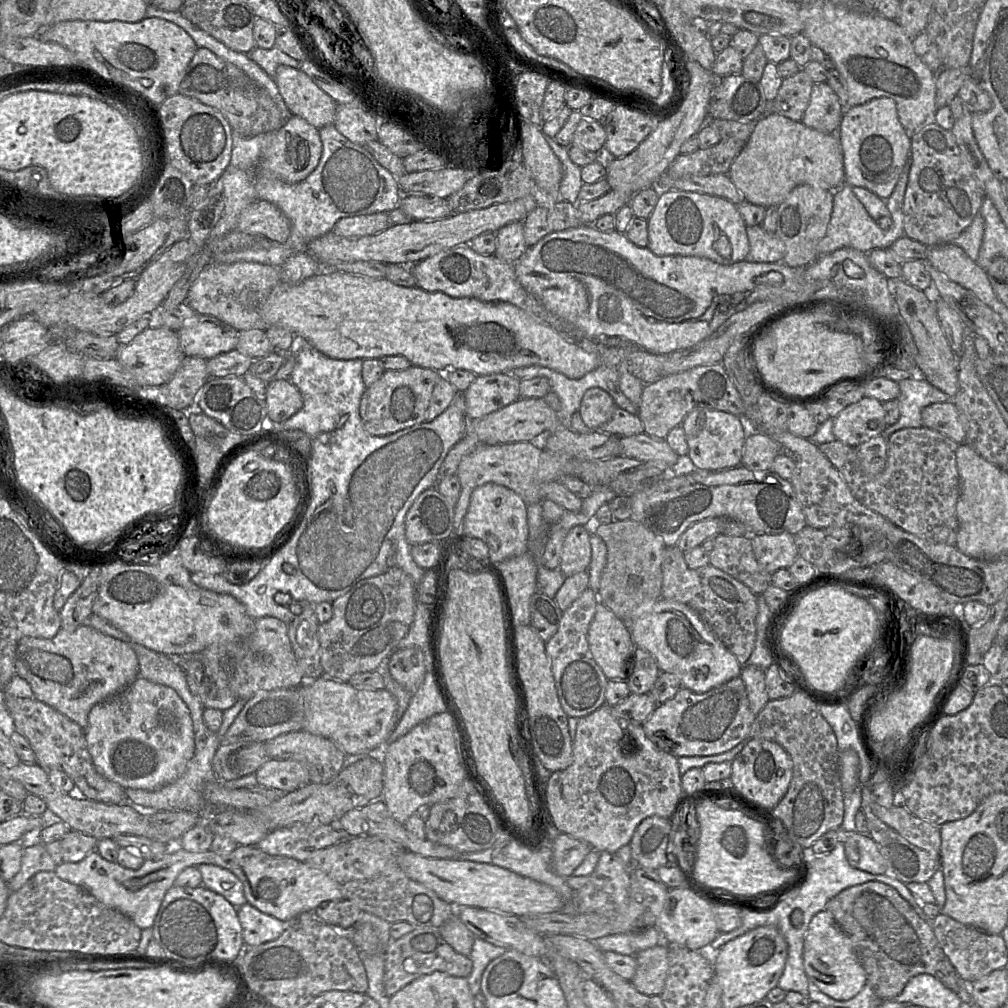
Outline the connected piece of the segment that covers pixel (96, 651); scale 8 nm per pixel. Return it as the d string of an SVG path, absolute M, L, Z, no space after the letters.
M84 624L75 630L60 629L52 638L21 638L16 647L14 665L16 675L29 683L35 699L54 708L84 730L88 726L89 712L96 704L115 696L139 676L139 662L130 644Z

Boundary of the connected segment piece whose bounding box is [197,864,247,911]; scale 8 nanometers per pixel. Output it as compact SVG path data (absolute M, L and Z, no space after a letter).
M201 864L197 868L202 877L202 886L224 897L236 911L246 904L243 885L232 872L211 864Z

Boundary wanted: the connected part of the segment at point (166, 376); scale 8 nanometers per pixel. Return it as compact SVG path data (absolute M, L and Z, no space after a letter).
M152 325L136 335L130 343L119 345L115 358L140 385L161 386L174 376L184 357L177 331Z

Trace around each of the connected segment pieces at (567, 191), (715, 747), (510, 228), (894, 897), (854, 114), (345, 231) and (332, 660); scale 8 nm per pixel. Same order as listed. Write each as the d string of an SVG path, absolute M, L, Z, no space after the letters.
M545 135L545 139L562 165L562 179L558 190L558 199L577 204L579 191L583 185L581 168L571 161L566 147L559 145L554 138L547 135Z
M740 676L704 693L681 687L674 697L658 704L642 724L646 736L675 757L711 756L727 752L749 738L756 715L749 706Z
M523 221L509 223L497 232L495 255L502 261L515 264L528 249L524 238Z
M869 881L841 891L825 905L851 939L867 975L867 984L878 998L895 999L911 978L927 973L958 993L963 979L941 948L934 931L893 887Z
M888 97L874 98L845 110L839 125L845 183L866 188L881 199L888 199L908 161L910 134L900 123L897 106Z
M378 212L341 218L335 223L332 232L342 237L358 238L377 234L390 226L388 212Z
M393 567L383 574L359 581L346 594L335 599L332 608L332 618L318 627L321 666L328 678L348 682L357 673L375 671L408 633L416 608L414 581L402 569Z

